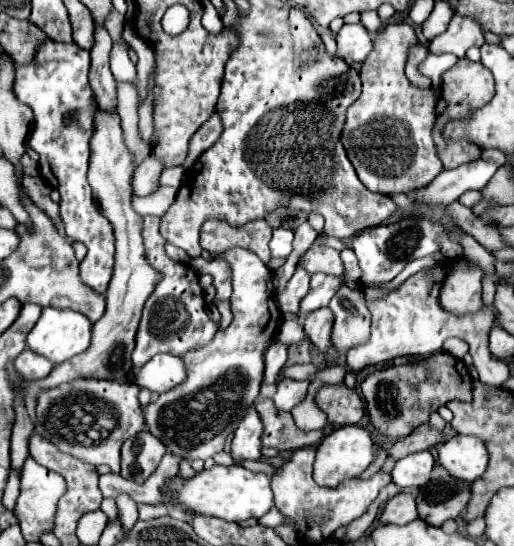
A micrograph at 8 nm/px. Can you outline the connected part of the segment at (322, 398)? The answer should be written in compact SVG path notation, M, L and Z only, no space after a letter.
M323 385L315 393L317 407L327 415L327 423L333 427L355 425L363 417L363 401L361 397L343 385Z

